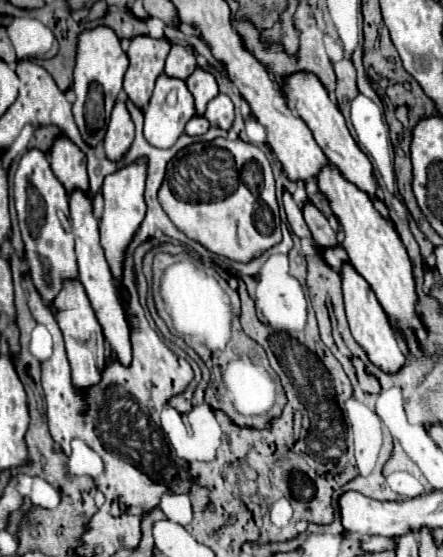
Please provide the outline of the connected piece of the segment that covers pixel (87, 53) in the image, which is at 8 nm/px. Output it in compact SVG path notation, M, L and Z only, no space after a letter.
M98 26L94 30L86 30L80 34L80 42L78 42L78 54L76 54L76 68L74 68L74 94L76 94L76 102L74 102L74 108L72 108L72 114L74 114L74 120L76 120L76 126L82 134L82 138L86 142L90 142L92 134L88 132L86 128L86 120L84 120L84 104L86 104L86 96L92 88L92 84L100 84L102 90L104 90L104 102L106 102L106 118L110 116L114 104L116 104L116 96L118 92L122 90L122 76L126 72L126 54L120 46L120 40L118 36L106 28L106 26Z

